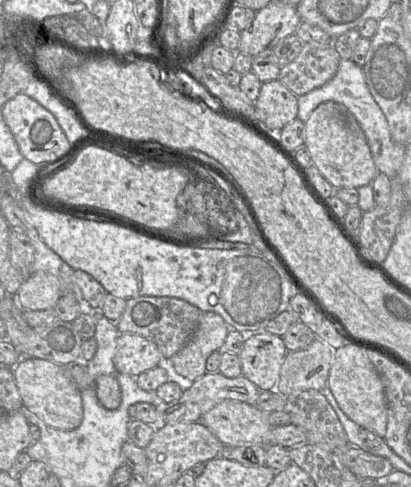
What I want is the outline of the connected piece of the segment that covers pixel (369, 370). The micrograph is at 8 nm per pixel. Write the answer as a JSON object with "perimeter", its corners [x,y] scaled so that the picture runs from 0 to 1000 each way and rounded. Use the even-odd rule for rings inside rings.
{"perimeter":[[[852,704],[822,715],[815,721],[796,791],[830,842],[856,864],[934,899],[942,881],[934,795],[888,717]]]}

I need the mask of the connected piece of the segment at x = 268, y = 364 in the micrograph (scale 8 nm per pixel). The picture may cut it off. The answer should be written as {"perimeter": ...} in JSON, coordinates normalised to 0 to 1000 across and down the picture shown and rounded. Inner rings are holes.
{"perimeter":[[[640,684],[594,702],[582,727],[589,770],[633,803],[672,801],[701,719],[684,690]]]}

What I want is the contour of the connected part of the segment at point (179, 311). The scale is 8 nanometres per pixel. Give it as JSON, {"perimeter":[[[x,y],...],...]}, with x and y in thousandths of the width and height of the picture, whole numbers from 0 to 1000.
{"perimeter":[[[348,608],[307,616],[304,639],[282,669],[292,686],[326,684],[375,702],[399,745],[409,745],[470,692],[491,643],[482,630],[436,612]]]}

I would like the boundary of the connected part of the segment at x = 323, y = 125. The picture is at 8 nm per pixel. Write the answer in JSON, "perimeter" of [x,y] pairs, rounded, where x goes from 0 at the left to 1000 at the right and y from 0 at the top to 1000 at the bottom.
{"perimeter":[[[781,211],[742,251],[742,294],[762,339],[820,386],[873,386],[903,378],[922,355],[893,285],[866,240],[835,214]]]}

